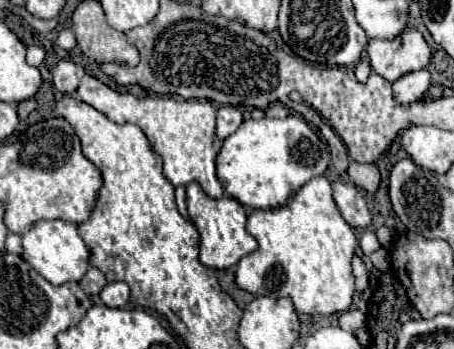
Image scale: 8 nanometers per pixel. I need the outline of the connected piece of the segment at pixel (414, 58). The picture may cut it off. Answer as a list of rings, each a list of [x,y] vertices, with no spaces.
[[[407,27],[391,41],[371,39],[367,45],[367,55],[375,73],[387,81],[395,81],[405,73],[425,69],[431,59],[431,49],[419,29]]]

